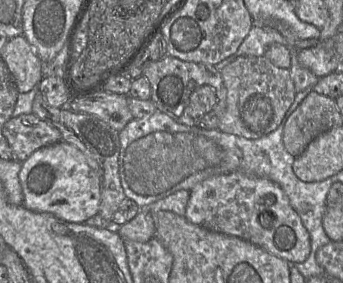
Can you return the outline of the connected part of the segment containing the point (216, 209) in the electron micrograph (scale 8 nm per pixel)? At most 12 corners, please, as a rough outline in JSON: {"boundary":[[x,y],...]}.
{"boundary":[[241,172],[190,191],[185,218],[303,263],[310,236],[284,191]]}

